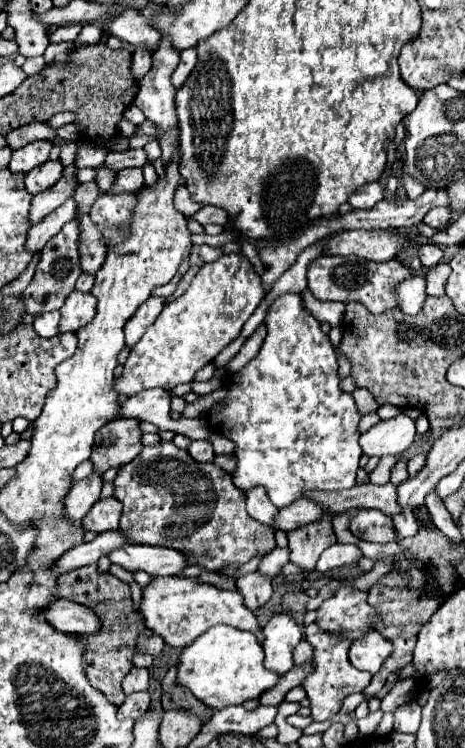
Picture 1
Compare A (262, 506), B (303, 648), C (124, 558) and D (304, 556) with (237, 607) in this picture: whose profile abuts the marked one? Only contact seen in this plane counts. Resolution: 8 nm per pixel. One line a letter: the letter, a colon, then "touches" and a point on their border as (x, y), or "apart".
A: apart
B: apart
C: touches (164, 575)
D: apart

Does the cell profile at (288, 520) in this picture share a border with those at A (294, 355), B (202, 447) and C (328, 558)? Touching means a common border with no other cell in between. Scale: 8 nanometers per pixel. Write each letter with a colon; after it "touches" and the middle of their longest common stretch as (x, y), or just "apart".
A: touches (289, 504)
B: apart
C: apart

